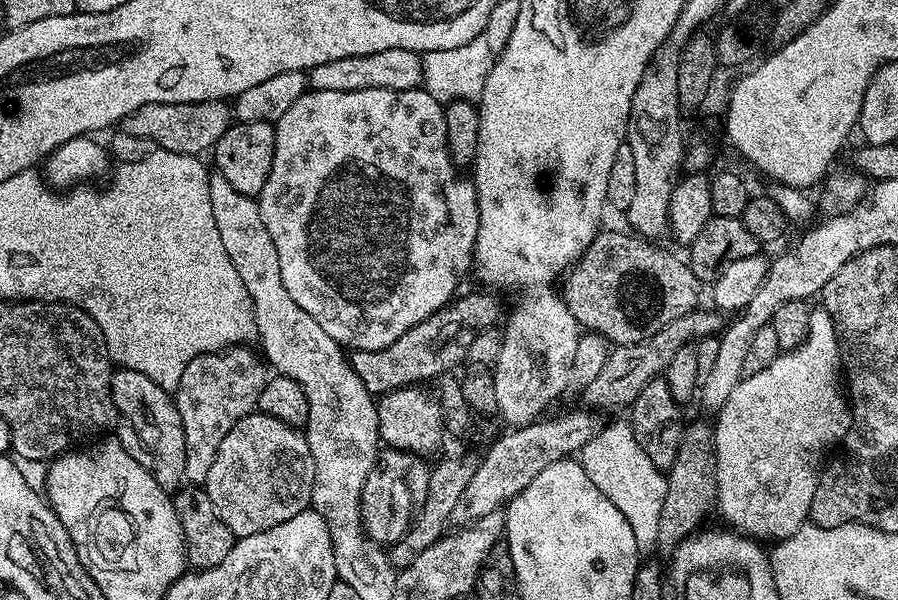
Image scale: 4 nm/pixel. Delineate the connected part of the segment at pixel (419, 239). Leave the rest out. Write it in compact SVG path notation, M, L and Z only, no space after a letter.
M423 87L402 90L401 92L382 90L381 88L378 90L350 90L349 92L346 90L322 90L321 92L309 90L304 93L302 98L298 98L298 102L294 102L294 106L290 106L290 110L286 110L286 114L282 114L282 118L277 120L275 125L274 166L270 166L270 178L266 178L266 186L262 186L258 203L262 222L266 222L266 230L270 230L270 238L274 238L274 250L278 250L278 266L282 266L282 286L286 286L290 298L294 298L294 302L298 302L298 306L302 306L302 310L306 310L306 314L310 314L310 318L314 318L314 322L318 322L318 326L322 326L322 330L326 330L326 334L330 334L330 338L334 338L334 342L338 342L348 350L382 350L382 346L390 346L390 342L402 338L402 334L406 334L406 330L410 330L410 326L418 326L418 322L430 318L430 314L434 314L438 309L448 305L457 295L458 289L456 287L459 286L460 279L468 271L468 275L473 271L480 215L478 214L478 194L475 184L467 175L458 171L448 153L444 104L433 98L429 92L425 92Z

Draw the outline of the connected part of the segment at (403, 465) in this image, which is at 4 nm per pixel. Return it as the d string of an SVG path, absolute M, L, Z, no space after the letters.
M389 447L381 451L376 467L370 470L370 478L366 478L366 486L362 486L360 499L364 532L370 539L381 546L391 546L407 534L414 513L428 493L429 471L429 465L413 453Z

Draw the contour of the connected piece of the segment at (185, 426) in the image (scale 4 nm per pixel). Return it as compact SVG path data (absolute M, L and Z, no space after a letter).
M237 346L234 348L225 348L219 352L205 352L202 356L195 356L186 366L186 370L182 370L182 382L176 383L174 399L178 406L178 414L182 414L182 430L186 430L186 470L184 471L184 479L187 483L203 485L206 474L210 474L210 466L214 466L214 454L218 454L218 446L222 442L222 438L226 438L226 434L230 434L230 430L234 430L234 426L242 417L249 416L251 412L257 411L258 394L262 394L266 379L266 373L264 373L266 364L255 351L252 353L250 349L251 347L248 346Z

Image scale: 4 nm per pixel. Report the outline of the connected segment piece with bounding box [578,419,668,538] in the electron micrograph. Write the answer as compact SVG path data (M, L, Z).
M627 419L606 423L599 429L590 442L582 446L578 453L578 463L586 470L586 478L622 510L622 518L630 522L630 530L638 538L655 538L658 534L658 518L662 518L662 501L668 489L667 475L650 457L643 452L642 446L634 438L634 430Z

